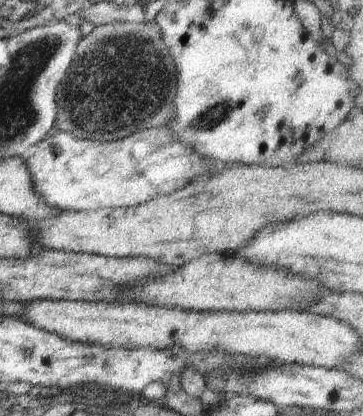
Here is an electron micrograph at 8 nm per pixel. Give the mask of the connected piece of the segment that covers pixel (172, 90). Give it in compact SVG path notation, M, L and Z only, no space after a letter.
M112 22L95 27L77 45L76 58L68 68L68 76L58 90L58 119L55 127L78 139L97 142L116 141L140 130L166 127L173 117L173 101L177 94L175 65L164 45L158 26L132 22Z

